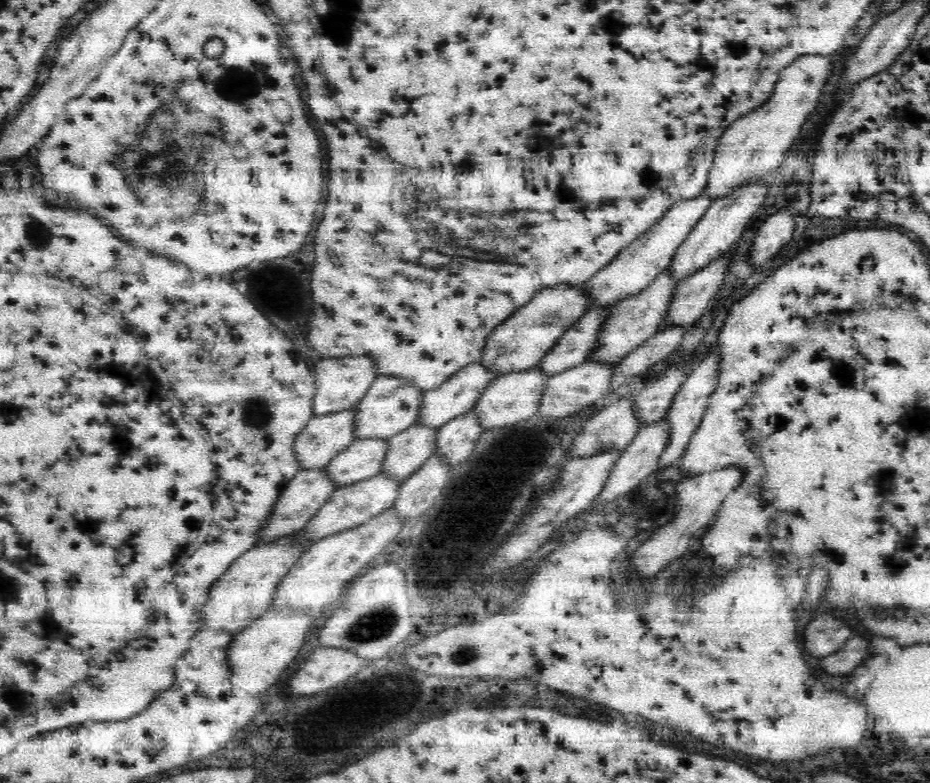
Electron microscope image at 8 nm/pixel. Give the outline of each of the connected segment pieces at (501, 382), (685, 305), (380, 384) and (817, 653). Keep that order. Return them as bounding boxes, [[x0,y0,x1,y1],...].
[[472,365,550,431],[663,248,734,328],[353,376,424,440],[802,616,852,658]]

